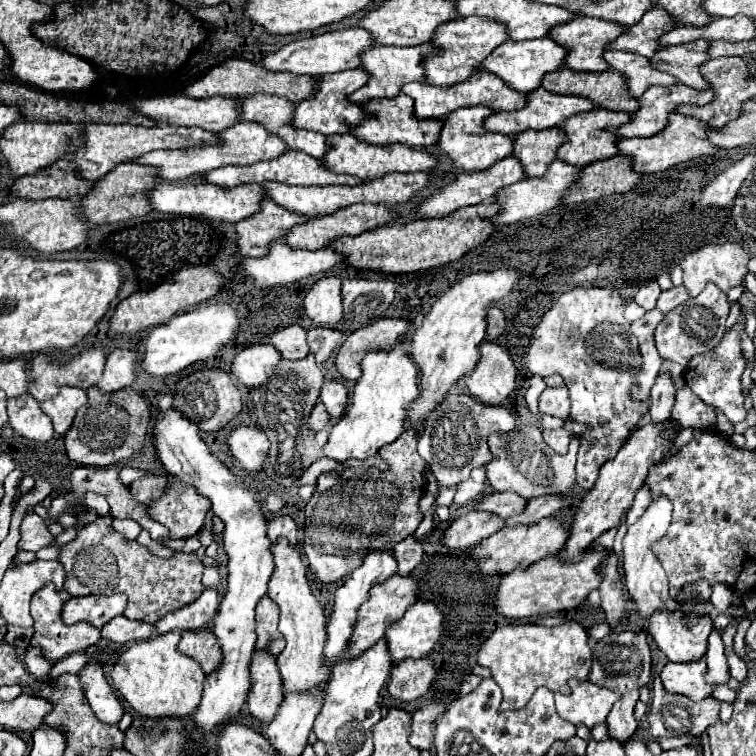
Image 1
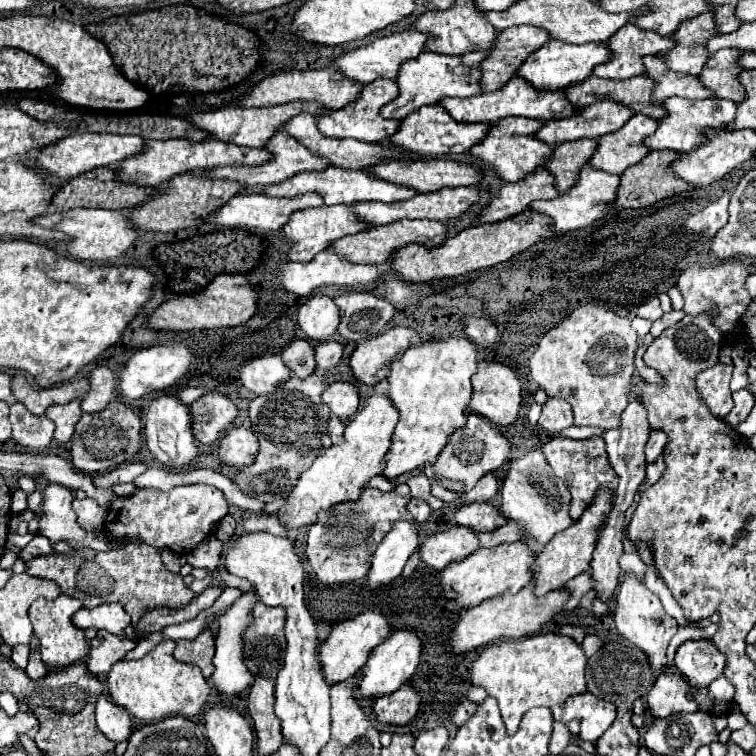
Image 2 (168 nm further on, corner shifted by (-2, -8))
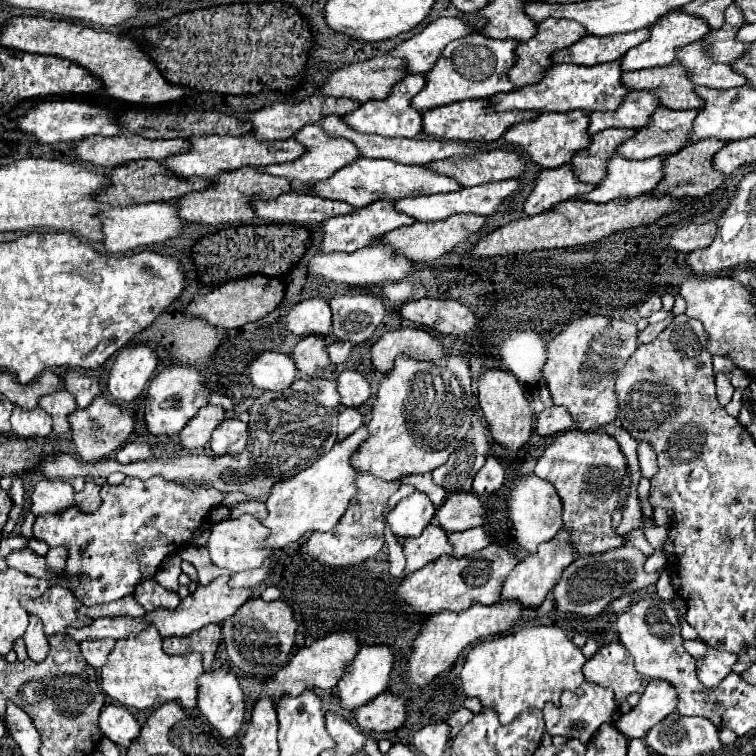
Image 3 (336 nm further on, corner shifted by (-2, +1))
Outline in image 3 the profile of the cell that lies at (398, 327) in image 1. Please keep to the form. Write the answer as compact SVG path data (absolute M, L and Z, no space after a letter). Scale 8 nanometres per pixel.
M397 328L385 332L371 346L371 364L379 372L389 372L399 354L415 356L415 360L437 360L445 350L441 342L423 328Z

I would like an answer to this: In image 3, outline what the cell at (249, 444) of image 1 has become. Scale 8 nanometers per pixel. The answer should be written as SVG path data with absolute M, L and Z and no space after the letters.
M239 418L223 420L213 432L211 450L217 456L239 454L239 452L243 452L247 438L249 438L249 428L243 420L239 420Z

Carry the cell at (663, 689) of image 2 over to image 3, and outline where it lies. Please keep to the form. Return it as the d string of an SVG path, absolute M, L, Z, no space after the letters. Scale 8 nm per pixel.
M649 680L639 704L617 720L619 732L627 738L645 738L655 722L663 720L667 714L675 712L679 704L679 692L667 680Z

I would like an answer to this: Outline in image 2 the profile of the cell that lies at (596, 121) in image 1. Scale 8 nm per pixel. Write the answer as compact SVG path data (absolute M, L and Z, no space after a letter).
M637 113L623 129L599 137L599 147L591 157L591 167L621 175L627 167L639 163L649 153L643 139L649 137L657 125L657 119Z

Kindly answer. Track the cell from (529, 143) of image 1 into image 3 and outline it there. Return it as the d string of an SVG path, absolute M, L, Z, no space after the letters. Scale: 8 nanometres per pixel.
M607 128L603 132L597 132L591 136L591 144L579 152L573 154L571 166L579 180L589 184L599 184L603 178L603 168L607 166L607 158L615 152L615 148L633 136L633 130L623 128Z

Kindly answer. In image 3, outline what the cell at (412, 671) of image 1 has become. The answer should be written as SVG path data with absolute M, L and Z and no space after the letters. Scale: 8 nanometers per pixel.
M383 692L373 698L369 704L355 710L355 718L359 728L389 732L403 726L407 714L407 700L403 696L395 696L393 692Z

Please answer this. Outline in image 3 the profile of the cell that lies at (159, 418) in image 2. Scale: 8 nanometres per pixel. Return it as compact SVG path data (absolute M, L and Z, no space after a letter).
M175 364L161 370L149 382L149 388L147 388L147 398L145 398L147 430L153 436L167 436L167 438L173 434L179 434L185 428L185 424L197 414L197 410L207 404L205 388L207 388L207 380L189 366Z

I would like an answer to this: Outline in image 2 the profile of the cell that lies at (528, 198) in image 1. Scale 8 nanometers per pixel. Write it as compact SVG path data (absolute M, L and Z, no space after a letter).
M585 167L581 171L579 183L573 189L565 191L561 197L551 199L551 201L535 201L531 205L531 209L539 211L543 215L549 215L553 219L553 227L561 233L581 229L581 227L589 227L593 221L603 219L603 217L607 217L609 213L615 211L613 203L615 203L615 197L617 197L619 181L621 181L621 175L611 175L611 173L599 171L595 167Z

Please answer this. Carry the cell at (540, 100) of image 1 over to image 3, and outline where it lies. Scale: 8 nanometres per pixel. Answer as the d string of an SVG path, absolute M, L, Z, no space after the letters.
M631 90L613 112L591 112L589 114L589 134L601 132L605 128L641 128L647 124L651 110L659 106L655 94L647 90Z

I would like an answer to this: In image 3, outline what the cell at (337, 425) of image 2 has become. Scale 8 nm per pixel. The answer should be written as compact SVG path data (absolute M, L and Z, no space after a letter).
M341 408L339 410L339 440L343 440L345 436L351 436L351 432L355 432L355 428L359 428L359 424L363 422L363 416L357 412L357 408Z

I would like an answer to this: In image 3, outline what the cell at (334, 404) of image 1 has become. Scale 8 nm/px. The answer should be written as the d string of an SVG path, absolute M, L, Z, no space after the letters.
M353 370L339 372L337 390L341 396L341 404L349 406L349 408L357 408L357 406L365 404L371 396L369 382L359 372L353 372Z

